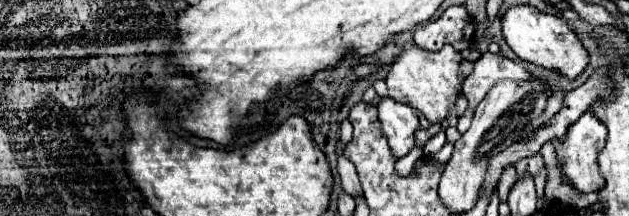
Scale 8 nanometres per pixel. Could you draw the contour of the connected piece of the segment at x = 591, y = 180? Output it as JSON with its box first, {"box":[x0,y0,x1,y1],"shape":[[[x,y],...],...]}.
{"box":[552,111,606,193],"shape":[[[586,111],[576,123],[572,123],[568,127],[568,131],[566,131],[566,135],[562,139],[552,141],[552,145],[556,147],[556,153],[564,159],[564,173],[568,175],[572,185],[582,193],[600,191],[604,187],[604,177],[600,173],[598,159],[596,159],[600,147],[604,147],[604,139],[606,139],[604,123],[592,111]]]}

